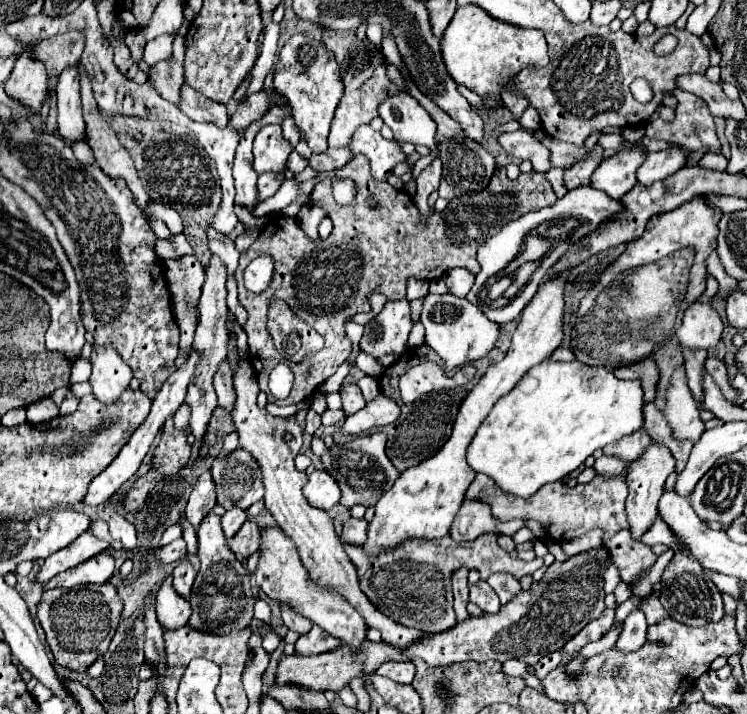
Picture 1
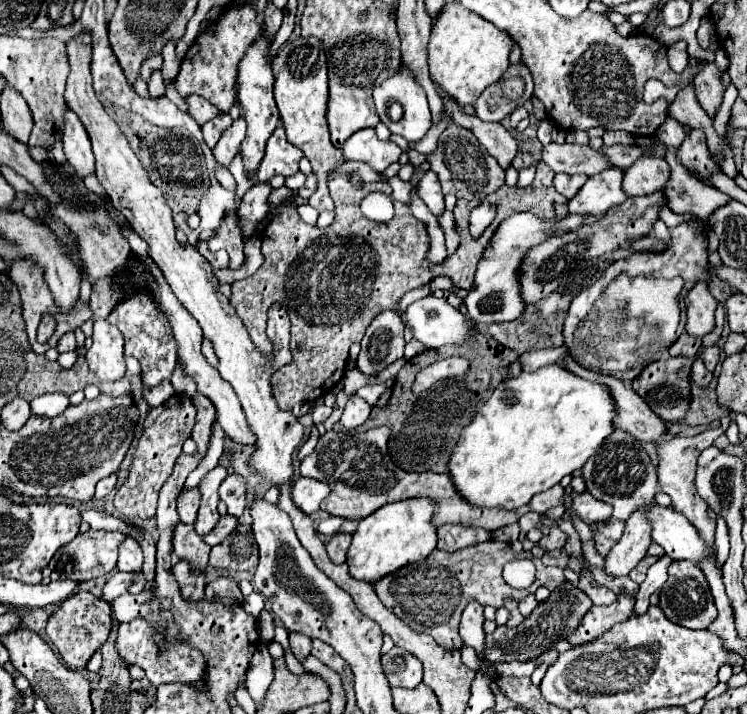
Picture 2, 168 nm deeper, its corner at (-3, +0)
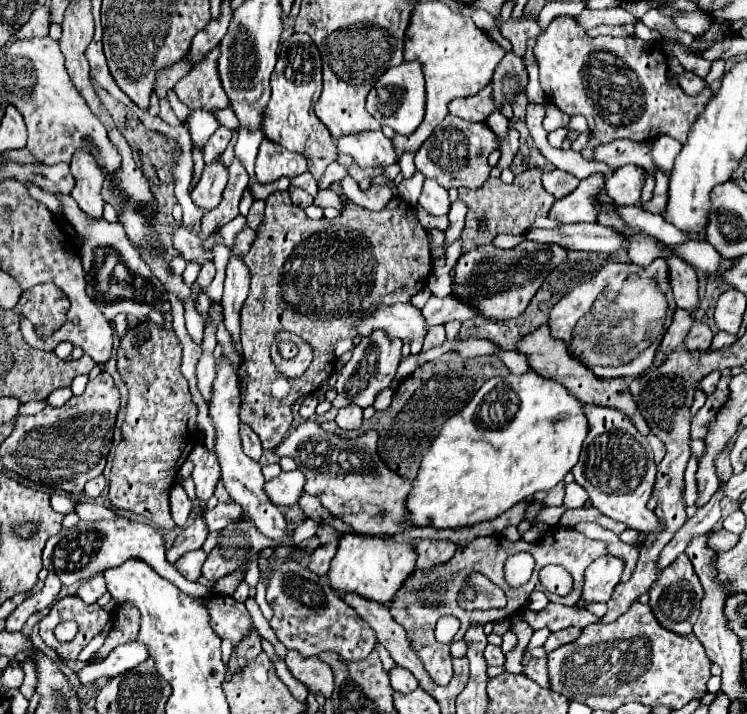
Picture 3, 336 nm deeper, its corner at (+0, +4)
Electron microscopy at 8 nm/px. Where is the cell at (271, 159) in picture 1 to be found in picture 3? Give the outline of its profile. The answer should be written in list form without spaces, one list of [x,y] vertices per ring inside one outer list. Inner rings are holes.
[[[266,138],[262,140],[260,152],[256,158],[256,180],[260,184],[274,182],[282,176],[294,178],[306,170],[308,170],[308,166],[306,166],[302,154],[288,152],[278,142],[268,142]]]

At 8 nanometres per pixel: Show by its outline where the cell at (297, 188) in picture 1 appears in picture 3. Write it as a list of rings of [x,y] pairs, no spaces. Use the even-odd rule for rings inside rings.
[[[206,262],[204,266],[202,266],[202,270],[200,270],[200,274],[198,274],[198,284],[202,286],[202,288],[206,288],[210,282],[212,282],[212,278],[215,276],[215,266],[213,262]]]

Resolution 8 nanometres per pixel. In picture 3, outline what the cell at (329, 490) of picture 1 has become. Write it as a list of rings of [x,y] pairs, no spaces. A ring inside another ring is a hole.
[[[300,470],[280,472],[280,476],[264,484],[264,490],[276,506],[294,506],[304,494],[304,474]]]

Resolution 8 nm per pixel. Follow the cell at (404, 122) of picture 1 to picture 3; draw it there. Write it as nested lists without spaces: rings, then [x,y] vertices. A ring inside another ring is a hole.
[[[402,62],[400,66],[390,68],[370,90],[366,98],[366,110],[382,124],[394,128],[398,134],[412,134],[424,120],[424,76],[418,62]]]

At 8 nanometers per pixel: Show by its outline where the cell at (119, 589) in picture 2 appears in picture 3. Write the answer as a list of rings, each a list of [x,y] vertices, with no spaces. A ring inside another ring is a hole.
[[[98,574],[94,578],[88,578],[86,582],[80,584],[80,588],[76,590],[76,594],[84,600],[84,602],[90,602],[94,604],[98,598],[102,598],[104,594],[108,592],[106,588],[106,582],[104,582],[104,574]]]

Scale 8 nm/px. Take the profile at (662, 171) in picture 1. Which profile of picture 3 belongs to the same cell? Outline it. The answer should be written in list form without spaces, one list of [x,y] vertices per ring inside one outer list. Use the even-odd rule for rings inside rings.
[[[624,166],[612,172],[610,178],[606,178],[606,192],[618,206],[630,206],[640,202],[640,194],[646,182],[646,172],[640,166]]]

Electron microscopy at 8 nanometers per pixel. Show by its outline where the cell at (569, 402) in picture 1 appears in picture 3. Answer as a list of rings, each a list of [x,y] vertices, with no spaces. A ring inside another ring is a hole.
[[[528,370],[526,374],[522,376],[514,376],[514,374],[508,374],[504,378],[496,376],[496,378],[490,378],[488,382],[482,384],[482,388],[476,392],[476,396],[470,400],[470,404],[460,410],[458,414],[454,414],[444,426],[442,430],[438,432],[436,440],[432,442],[432,446],[428,448],[428,452],[424,454],[422,458],[422,464],[420,464],[420,472],[414,480],[414,488],[410,492],[410,498],[408,498],[408,512],[410,512],[410,522],[412,524],[418,524],[418,526],[436,526],[436,528],[462,528],[462,526],[472,526],[472,524],[478,524],[478,522],[484,522],[484,520],[492,520],[496,516],[500,516],[502,512],[506,512],[508,508],[512,508],[514,504],[526,500],[528,496],[532,496],[534,492],[540,492],[540,490],[550,490],[554,488],[572,468],[574,464],[578,462],[578,456],[580,456],[580,450],[582,450],[582,442],[584,438],[588,436],[588,422],[586,422],[586,414],[584,414],[584,404],[568,392],[568,388],[560,386],[558,382],[552,382],[548,378],[542,378],[540,374],[536,374],[534,370]]]

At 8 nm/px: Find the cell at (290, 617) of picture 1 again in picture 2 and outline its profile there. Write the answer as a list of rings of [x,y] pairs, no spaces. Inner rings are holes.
[[[291,634],[289,636],[289,646],[291,646],[291,652],[293,656],[303,662],[309,654],[311,654],[311,640],[309,638],[303,638],[301,634]]]

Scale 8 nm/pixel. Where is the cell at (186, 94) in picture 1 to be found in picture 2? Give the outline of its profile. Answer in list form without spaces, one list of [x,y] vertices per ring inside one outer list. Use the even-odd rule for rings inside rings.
[[[221,114],[219,118],[213,118],[211,122],[203,124],[203,140],[205,140],[205,144],[213,150],[215,144],[219,142],[221,134],[223,134],[231,124],[233,124],[233,120],[231,120],[229,114]]]

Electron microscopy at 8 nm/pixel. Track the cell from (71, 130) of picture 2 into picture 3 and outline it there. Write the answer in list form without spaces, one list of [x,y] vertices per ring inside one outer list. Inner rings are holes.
[[[84,148],[76,150],[72,162],[70,162],[72,176],[76,178],[76,190],[72,190],[72,198],[78,202],[78,206],[92,218],[102,216],[102,184],[104,174],[100,166],[94,162],[92,154]]]

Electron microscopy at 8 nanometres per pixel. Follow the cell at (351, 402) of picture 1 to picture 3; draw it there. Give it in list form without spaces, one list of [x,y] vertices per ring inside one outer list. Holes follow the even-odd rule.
[[[344,406],[344,408],[340,408],[340,412],[336,416],[336,424],[340,428],[346,428],[346,430],[360,428],[362,426],[362,408],[360,406]]]

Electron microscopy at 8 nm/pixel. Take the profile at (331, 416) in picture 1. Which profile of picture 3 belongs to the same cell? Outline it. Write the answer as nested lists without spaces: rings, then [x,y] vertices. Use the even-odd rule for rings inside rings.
[[[308,394],[308,396],[304,398],[304,402],[302,402],[302,408],[300,408],[300,416],[302,416],[304,420],[308,420],[310,416],[314,416],[318,402],[320,402],[320,398],[318,398],[316,394]]]

